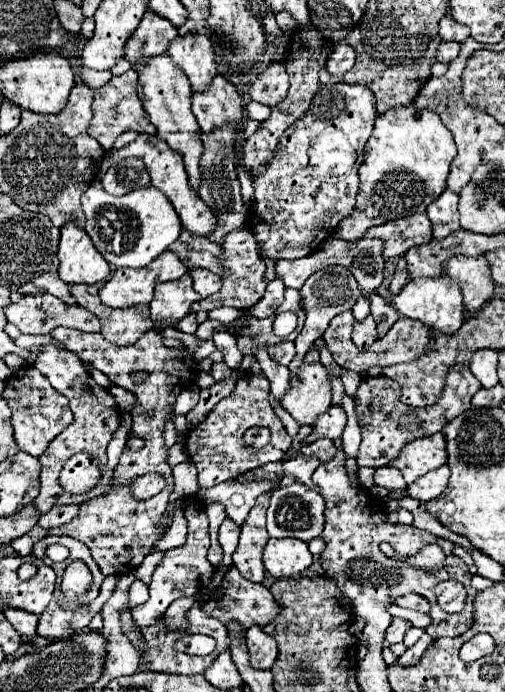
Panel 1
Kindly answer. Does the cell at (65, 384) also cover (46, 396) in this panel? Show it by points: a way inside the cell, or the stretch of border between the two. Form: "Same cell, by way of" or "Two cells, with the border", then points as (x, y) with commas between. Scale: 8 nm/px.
Two cells, with the border (33, 365), (48, 379), (52, 388), (66, 396), (73, 412), (73, 422), (50, 442), (46, 451), (39, 457)

